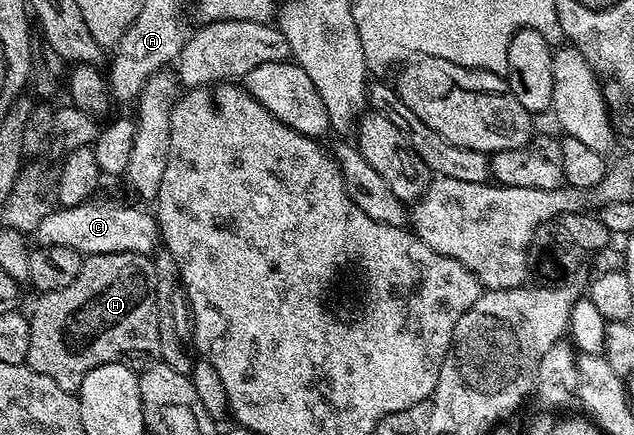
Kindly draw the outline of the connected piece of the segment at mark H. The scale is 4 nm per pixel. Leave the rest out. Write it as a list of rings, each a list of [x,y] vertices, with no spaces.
[[[115,252],[89,256],[78,270],[78,278],[62,290],[43,293],[30,311],[30,354],[28,367],[46,374],[62,386],[62,390],[79,393],[82,378],[100,364],[143,365],[160,355],[158,338],[158,306],[156,305],[156,265],[151,259],[133,252]]]

